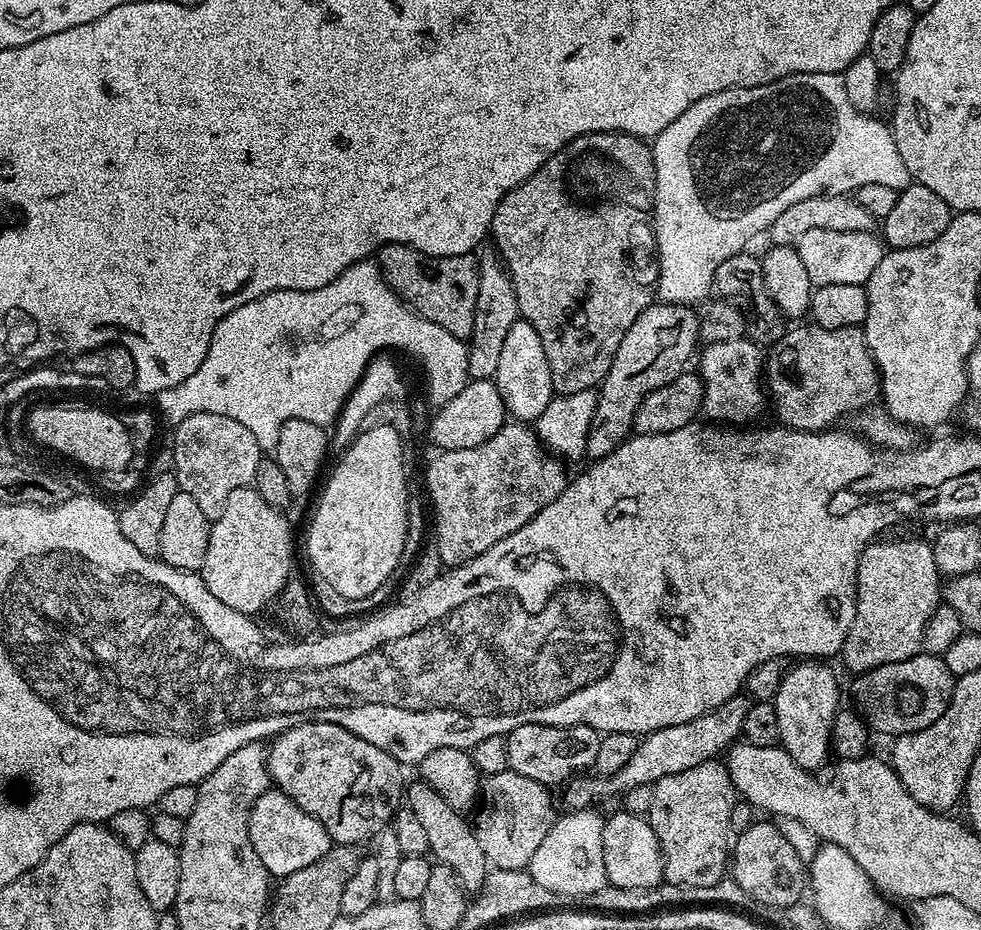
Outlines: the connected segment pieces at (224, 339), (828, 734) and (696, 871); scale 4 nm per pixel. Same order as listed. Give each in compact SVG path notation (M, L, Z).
M371 259L362 260L358 264L351 264L341 276L334 278L334 282L330 282L326 286L318 286L318 290L290 290L289 288L278 290L266 294L254 302L246 302L242 306L238 306L238 310L230 310L230 314L226 314L226 318L222 318L222 322L218 322L210 342L210 350L206 350L206 358L202 358L202 366L198 366L198 370L194 370L194 374L190 374L190 378L186 378L186 382L174 386L170 390L155 393L154 400L156 400L157 406L160 407L161 413L159 412L159 415L161 417L164 415L166 419L172 420L173 425L180 424L182 418L186 418L190 414L198 414L199 412L222 414L222 418L234 418L234 422L246 426L246 430L250 430L250 434L254 434L254 442L258 442L258 446L262 450L268 450L268 448L272 447L275 449L280 442L280 431L284 429L284 424L288 420L305 420L321 426L335 425L341 409L348 400L348 396L351 395L356 388L356 384L362 379L368 365L378 354L387 353L387 348L397 348L398 351L405 352L410 359L417 360L420 363L420 368L424 371L424 384L428 387L428 400L432 403L432 406L450 402L450 398L458 398L458 394L462 394L462 390L469 382L468 344L454 338L454 334L450 334L450 330L442 330L442 326L422 318L417 312L412 311L396 295L392 287L385 282L379 263L373 262Z
M816 658L793 663L784 673L774 701L781 730L780 744L794 763L809 770L820 770L816 768L822 767L828 760L828 752L830 756L833 751L832 727L842 707L840 684L824 664L827 663Z
M719 759L707 760L682 774L666 774L659 782L652 785L654 802L650 802L647 814L648 825L660 843L664 852L664 878L667 883L678 886L714 886L725 879L726 869L730 864L731 816L738 803L738 793L728 773L727 763Z

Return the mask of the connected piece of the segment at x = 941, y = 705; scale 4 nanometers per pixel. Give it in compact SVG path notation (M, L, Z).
M919 652L902 662L886 663L861 673L854 690L859 711L869 729L895 738L916 733L933 725L945 713L953 697L955 676L946 667L943 657Z

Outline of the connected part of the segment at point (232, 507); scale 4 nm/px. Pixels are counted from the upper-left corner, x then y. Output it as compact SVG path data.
M249 486L234 490L234 494L230 494L230 498L226 498L226 506L222 510L222 514L217 520L211 521L212 537L208 539L208 549L206 550L206 558L204 559L204 567L202 575L204 584L210 590L210 594L214 594L214 598L218 598L218 602L226 602L226 606L230 606L230 610L238 610L245 614L257 614L269 607L272 601L276 599L284 587L288 585L292 572L292 528L288 525L288 520L284 517L285 513L274 507L270 502L266 502L266 498L262 498L262 494L258 494L255 487Z

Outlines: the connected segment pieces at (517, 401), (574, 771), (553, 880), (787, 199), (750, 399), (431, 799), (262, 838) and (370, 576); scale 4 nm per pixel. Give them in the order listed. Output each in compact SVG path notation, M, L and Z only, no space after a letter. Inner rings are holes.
M523 318L516 320L514 326L510 326L510 334L506 334L506 343L502 346L502 355L494 379L498 394L502 394L504 399L507 415L516 422L534 422L553 398L550 366L546 362L546 350L542 350L542 338L538 338L538 330L534 330L534 326L530 326L530 322Z
M523 724L507 733L508 767L523 777L547 786L563 785L593 767L598 755L601 733L585 724L554 726L553 724ZM585 771L585 772L584 772ZM564 780L564 781L563 781Z
M572 810L567 813L569 816L561 815L539 843L538 850L534 851L534 856L526 867L526 871L532 875L534 882L538 882L538 886L546 886L546 890L554 890L554 894L566 894L575 898L582 894L594 894L608 884L606 862L602 862L602 830L605 817L592 811L596 810Z
M803 72L775 80L769 84L759 84L749 88L727 88L718 94L710 94L706 98L698 98L690 110L682 110L666 130L662 130L650 144L652 161L656 167L656 191L654 193L654 231L656 233L656 255L660 262L660 280L656 283L656 296L666 304L699 305L699 300L709 299L708 291L714 288L716 271L726 258L737 256L749 247L748 243L756 235L767 233L774 218L784 210L794 206L794 202L806 202L806 198L815 196L838 196L855 193L862 186L870 186L870 182L878 182L882 186L894 189L908 187L910 177L902 162L902 154L898 154L896 137L891 127L883 119L872 114L865 114L854 107L846 94L844 77L839 72L822 74L821 72Z
M751 338L714 342L704 344L699 356L698 375L704 383L703 415L709 421L723 422L728 426L747 425L744 423L759 414L759 404L766 400L766 388L762 383L766 372L766 356L761 345Z
M419 778L413 780L413 784L411 781L406 788L406 807L414 810L416 817L422 821L422 827L426 830L428 852L439 863L450 866L450 869L454 870L465 892L468 894L479 892L484 879L488 877L490 865L486 854L478 844L473 825L468 820L464 821L458 809L450 806L450 802L439 796L429 784L425 784Z
M269 790L254 802L250 814L250 842L254 846L254 854L266 866L269 877L283 878L294 874L294 870L302 870L318 858L328 853L330 841L328 831L306 810L295 804L285 792Z
M376 424L373 428L364 428L360 436L348 448L343 450L324 493L320 496L320 505L312 516L312 525L308 528L308 560L312 563L312 572L326 578L330 586L344 600L366 598L381 591L384 583L400 568L402 546L406 546L408 533L408 472L404 469L404 444L400 432L391 424Z

